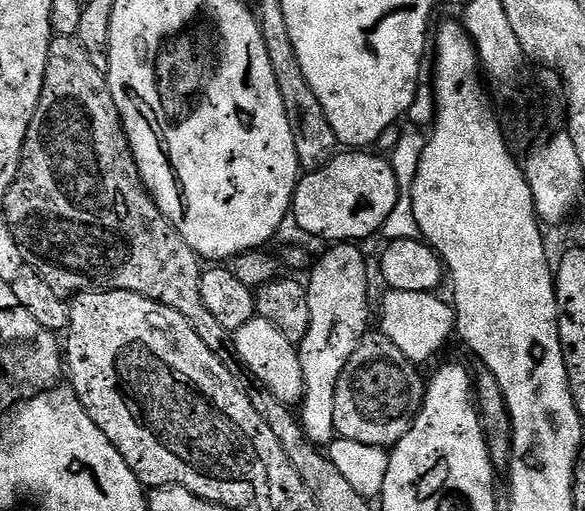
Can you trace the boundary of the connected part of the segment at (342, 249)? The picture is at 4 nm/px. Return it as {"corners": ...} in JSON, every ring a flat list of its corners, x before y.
{"corners":[[355,243,336,244,329,248,332,249,317,264,315,261,307,273,309,274,306,287,310,302,310,330,298,346,304,379,304,399,298,405,298,419,309,440,317,446,331,444,336,436,334,390,338,390,338,378,342,378,342,370,346,370,346,362,350,362,350,354,358,350,358,346,370,332,368,328,368,264,364,261,363,254,356,249,359,247]]}

